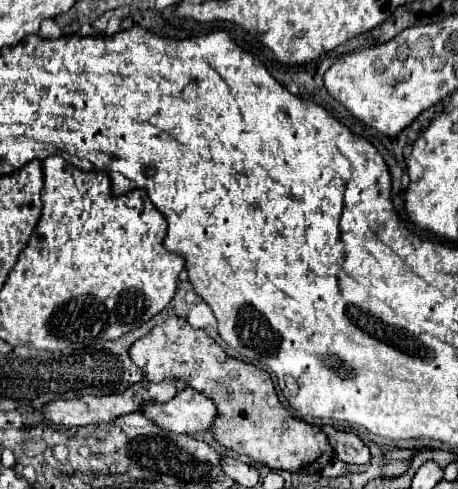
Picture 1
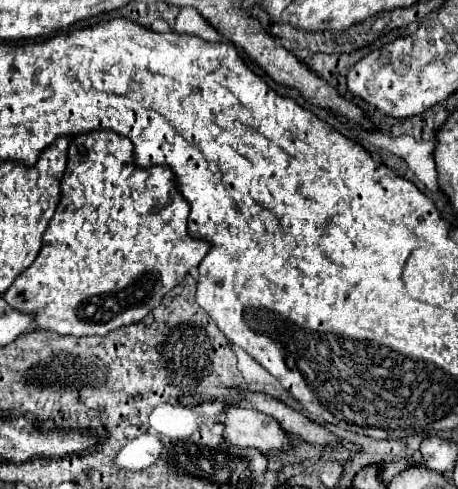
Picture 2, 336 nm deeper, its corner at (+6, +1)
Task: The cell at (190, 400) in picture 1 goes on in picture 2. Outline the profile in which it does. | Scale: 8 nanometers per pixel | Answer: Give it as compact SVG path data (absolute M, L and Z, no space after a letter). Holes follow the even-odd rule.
M230 405L224 411L222 425L226 427L222 437L234 447L256 447L264 453L290 449L290 439L280 425L252 407Z

